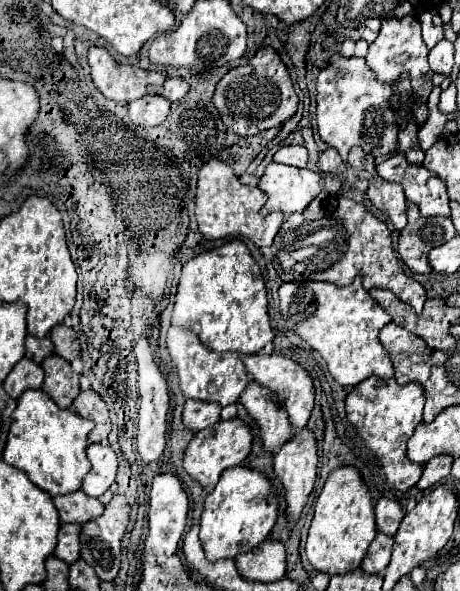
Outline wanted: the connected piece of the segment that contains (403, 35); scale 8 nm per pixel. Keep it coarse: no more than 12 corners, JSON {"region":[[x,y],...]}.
{"region":[[417,16],[381,22],[365,58],[381,82],[409,72],[421,102],[433,90]]}

